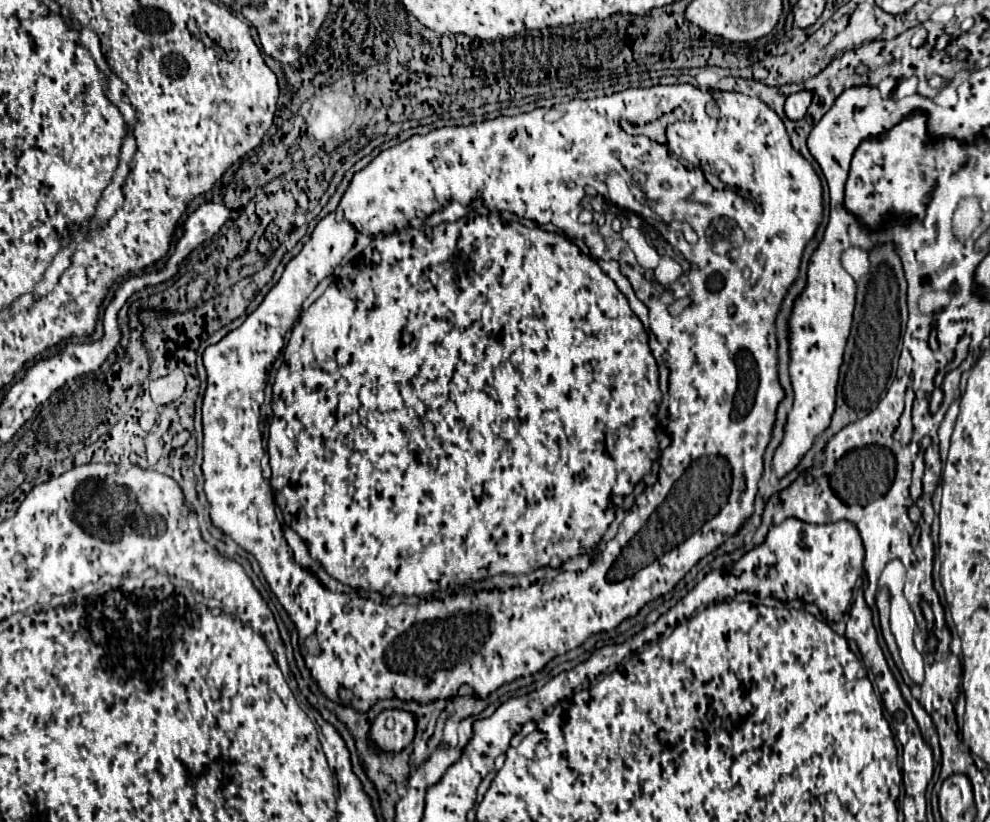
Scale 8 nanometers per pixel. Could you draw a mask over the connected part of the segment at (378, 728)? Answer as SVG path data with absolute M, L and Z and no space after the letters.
M383 710L371 724L371 740L385 752L399 752L415 736L415 716L405 710Z

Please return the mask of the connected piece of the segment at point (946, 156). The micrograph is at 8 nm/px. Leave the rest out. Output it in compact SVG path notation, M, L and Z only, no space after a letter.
M913 112L883 134L883 138L865 140L857 148L845 188L845 206L873 230L879 230L887 216L923 216L937 178L943 174L953 174L971 160L971 152L957 140L929 142L925 114Z

